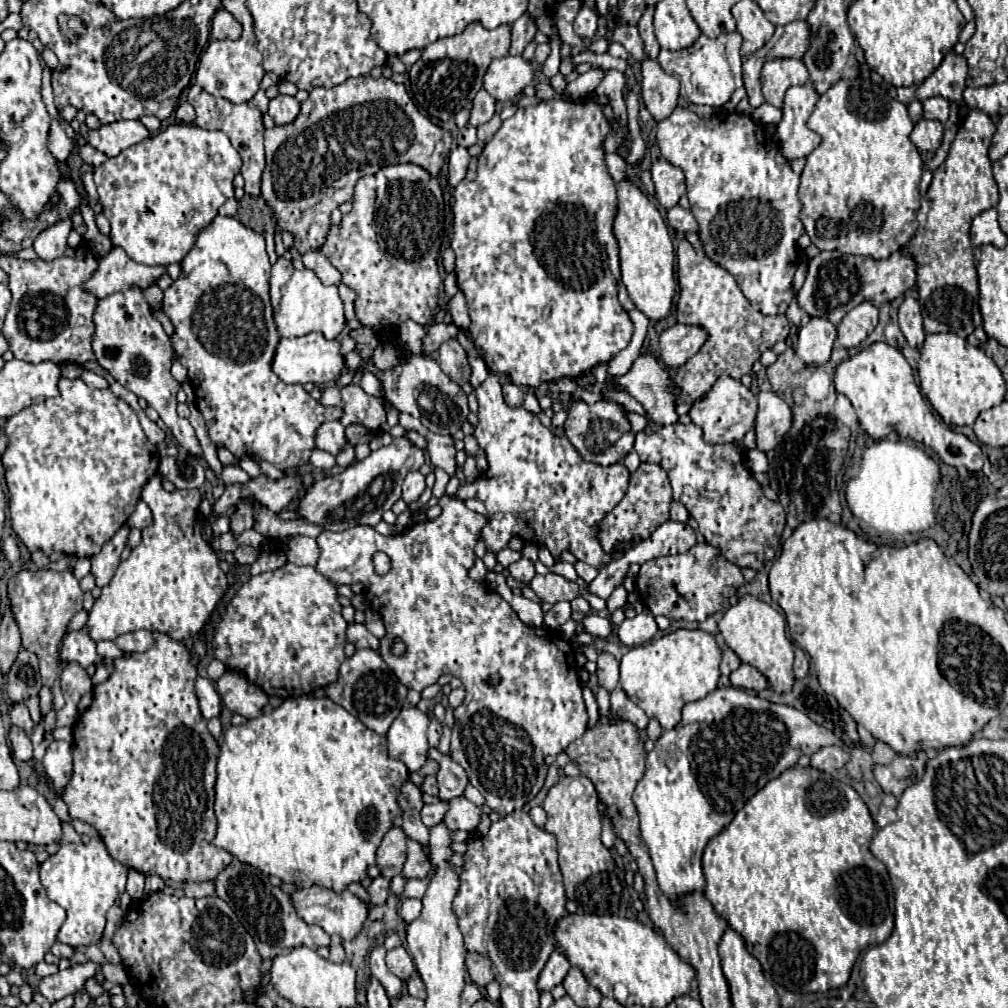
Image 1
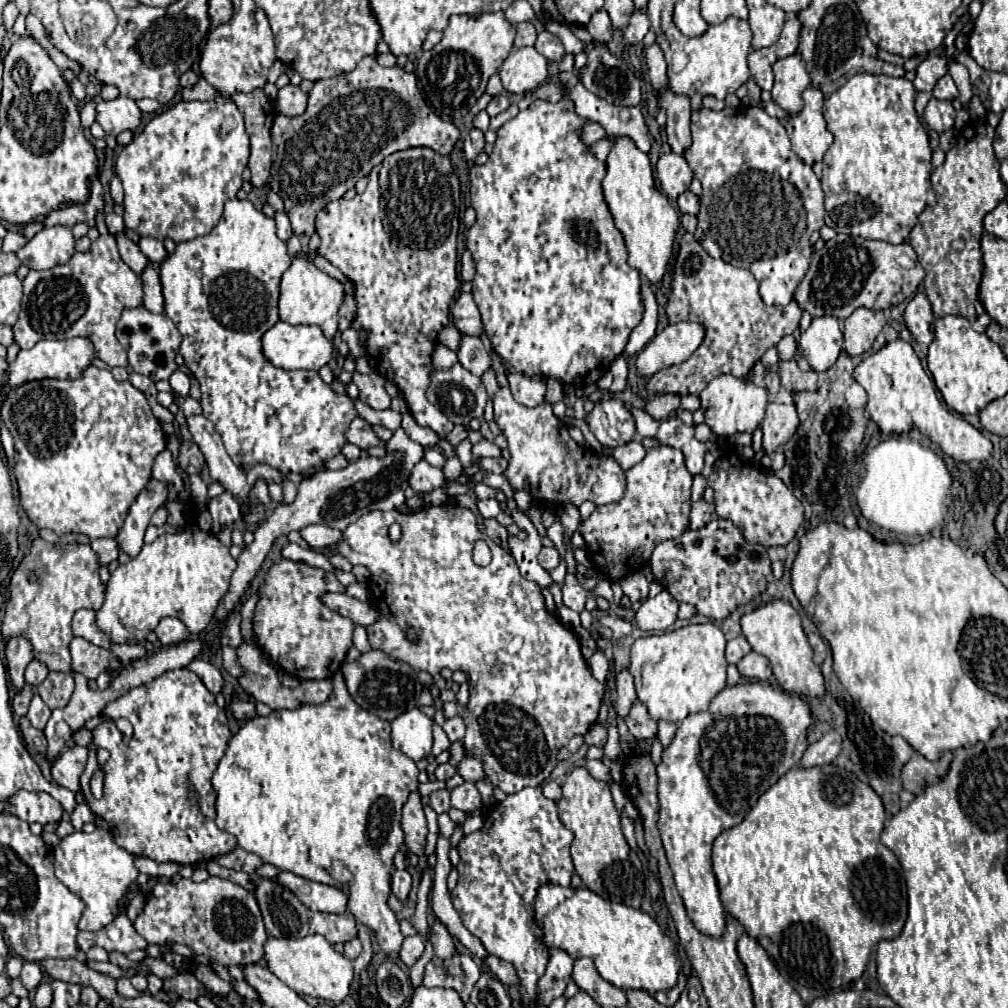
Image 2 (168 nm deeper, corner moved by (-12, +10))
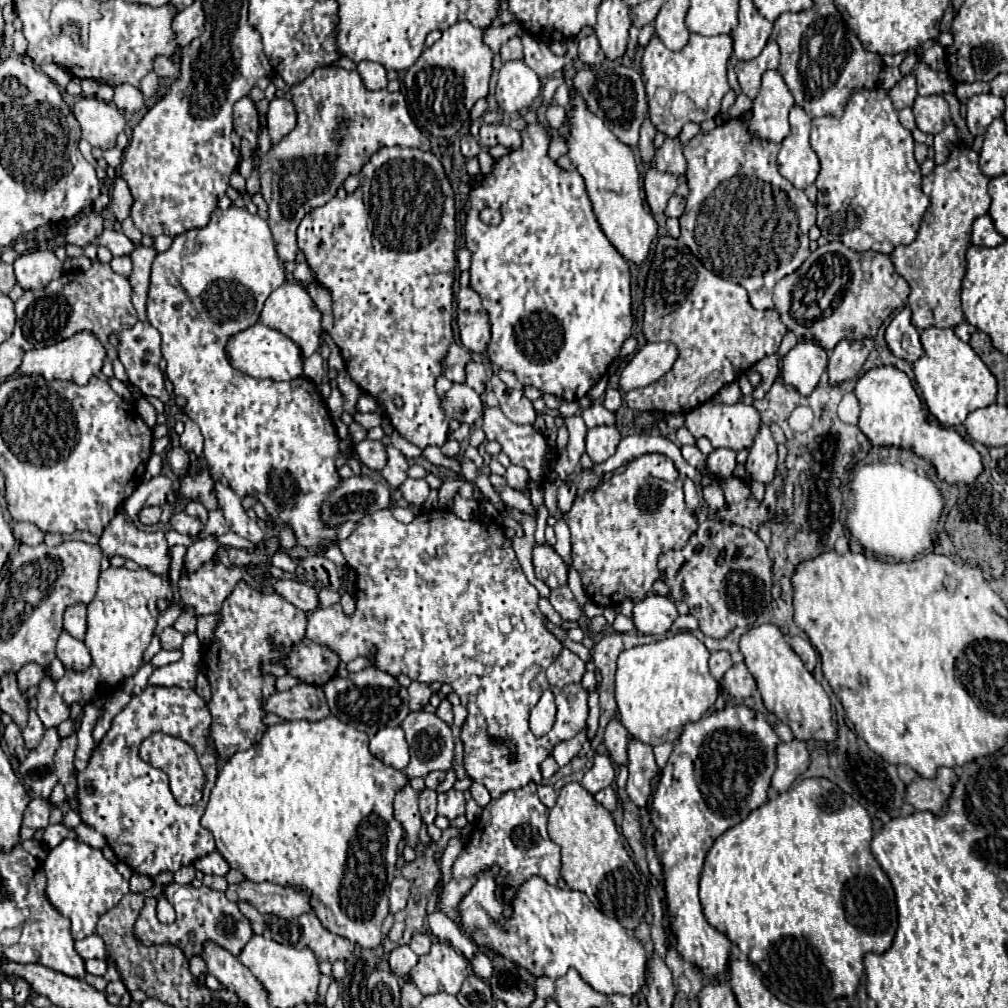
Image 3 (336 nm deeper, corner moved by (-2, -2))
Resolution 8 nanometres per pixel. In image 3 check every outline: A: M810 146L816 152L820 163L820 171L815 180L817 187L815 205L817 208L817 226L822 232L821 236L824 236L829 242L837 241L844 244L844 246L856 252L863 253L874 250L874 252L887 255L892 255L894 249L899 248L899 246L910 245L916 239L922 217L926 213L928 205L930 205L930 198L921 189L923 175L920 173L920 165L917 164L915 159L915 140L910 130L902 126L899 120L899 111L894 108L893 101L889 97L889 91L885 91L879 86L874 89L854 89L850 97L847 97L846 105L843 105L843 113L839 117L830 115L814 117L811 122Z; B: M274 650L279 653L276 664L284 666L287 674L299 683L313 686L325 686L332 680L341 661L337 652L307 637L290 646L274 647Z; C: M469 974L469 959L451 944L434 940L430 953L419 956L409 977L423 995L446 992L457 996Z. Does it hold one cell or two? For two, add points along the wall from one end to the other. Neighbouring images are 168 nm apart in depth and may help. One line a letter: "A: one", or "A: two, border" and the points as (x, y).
A: one
B: one
C: one

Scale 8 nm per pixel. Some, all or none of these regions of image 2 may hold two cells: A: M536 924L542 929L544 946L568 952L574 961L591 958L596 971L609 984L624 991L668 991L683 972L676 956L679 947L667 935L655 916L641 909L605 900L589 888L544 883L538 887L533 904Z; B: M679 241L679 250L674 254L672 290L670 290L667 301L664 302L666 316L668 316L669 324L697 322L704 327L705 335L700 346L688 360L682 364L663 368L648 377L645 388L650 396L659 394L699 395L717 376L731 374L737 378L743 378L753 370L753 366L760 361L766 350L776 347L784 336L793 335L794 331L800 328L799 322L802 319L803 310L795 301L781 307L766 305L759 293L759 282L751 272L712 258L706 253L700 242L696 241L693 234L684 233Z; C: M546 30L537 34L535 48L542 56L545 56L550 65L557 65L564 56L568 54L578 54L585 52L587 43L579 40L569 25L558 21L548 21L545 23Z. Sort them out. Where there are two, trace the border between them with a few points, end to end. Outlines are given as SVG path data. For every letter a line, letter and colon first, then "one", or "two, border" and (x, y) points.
A: one
B: one
C: two, border (546, 30), (556, 36), (565, 52)

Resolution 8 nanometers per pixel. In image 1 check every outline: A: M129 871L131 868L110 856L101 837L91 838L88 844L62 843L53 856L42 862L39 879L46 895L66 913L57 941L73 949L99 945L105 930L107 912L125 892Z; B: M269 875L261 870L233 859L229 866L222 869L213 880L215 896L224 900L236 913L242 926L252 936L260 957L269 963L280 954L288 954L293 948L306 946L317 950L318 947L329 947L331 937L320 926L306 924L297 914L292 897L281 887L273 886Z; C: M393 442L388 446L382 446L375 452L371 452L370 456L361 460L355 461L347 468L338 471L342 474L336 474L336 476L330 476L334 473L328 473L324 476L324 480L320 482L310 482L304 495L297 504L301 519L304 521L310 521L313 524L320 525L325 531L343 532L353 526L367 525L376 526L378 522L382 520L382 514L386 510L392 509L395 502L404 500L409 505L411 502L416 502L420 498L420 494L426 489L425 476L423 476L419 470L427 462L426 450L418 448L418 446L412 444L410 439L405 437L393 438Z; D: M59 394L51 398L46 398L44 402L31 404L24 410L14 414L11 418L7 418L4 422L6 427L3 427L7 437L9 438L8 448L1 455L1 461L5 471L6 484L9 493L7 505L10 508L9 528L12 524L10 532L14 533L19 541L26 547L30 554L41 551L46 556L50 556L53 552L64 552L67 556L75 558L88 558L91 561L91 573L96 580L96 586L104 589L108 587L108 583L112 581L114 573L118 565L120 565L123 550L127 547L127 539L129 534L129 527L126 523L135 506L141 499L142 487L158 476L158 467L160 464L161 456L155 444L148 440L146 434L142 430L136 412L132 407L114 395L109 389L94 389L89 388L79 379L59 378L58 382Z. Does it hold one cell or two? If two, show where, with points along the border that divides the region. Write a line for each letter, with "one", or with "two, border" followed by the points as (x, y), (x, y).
A: one
B: one
C: two, border (418, 471), (411, 471), (403, 479), (400, 487), (401, 498)
D: two, border (125, 524), (101, 547), (98, 553), (89, 559)

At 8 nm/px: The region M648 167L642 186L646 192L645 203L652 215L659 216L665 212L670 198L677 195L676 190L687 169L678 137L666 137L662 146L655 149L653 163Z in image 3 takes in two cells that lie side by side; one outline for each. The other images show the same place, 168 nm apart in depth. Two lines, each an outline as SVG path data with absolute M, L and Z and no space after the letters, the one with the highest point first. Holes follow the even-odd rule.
M666 137L664 143L655 149L652 165L662 172L671 172L674 176L684 178L687 161L683 153L683 145L678 137Z
M652 164L648 167L642 186L646 192L645 203L652 215L659 216L665 212L670 198L677 195L681 178L671 172L662 172Z

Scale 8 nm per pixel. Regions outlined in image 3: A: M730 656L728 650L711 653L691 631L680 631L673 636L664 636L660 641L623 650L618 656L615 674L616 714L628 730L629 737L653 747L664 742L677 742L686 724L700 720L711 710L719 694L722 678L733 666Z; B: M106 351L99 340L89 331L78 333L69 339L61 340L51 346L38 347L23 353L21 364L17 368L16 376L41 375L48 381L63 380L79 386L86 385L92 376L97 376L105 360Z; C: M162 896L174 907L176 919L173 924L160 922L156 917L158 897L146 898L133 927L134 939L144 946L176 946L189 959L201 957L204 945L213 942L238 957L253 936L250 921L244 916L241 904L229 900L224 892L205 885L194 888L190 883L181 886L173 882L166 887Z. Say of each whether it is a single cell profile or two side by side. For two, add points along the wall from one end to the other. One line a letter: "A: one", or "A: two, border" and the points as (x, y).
A: two, border (711, 653), (708, 659), (709, 673), (719, 684)
B: one
C: one

